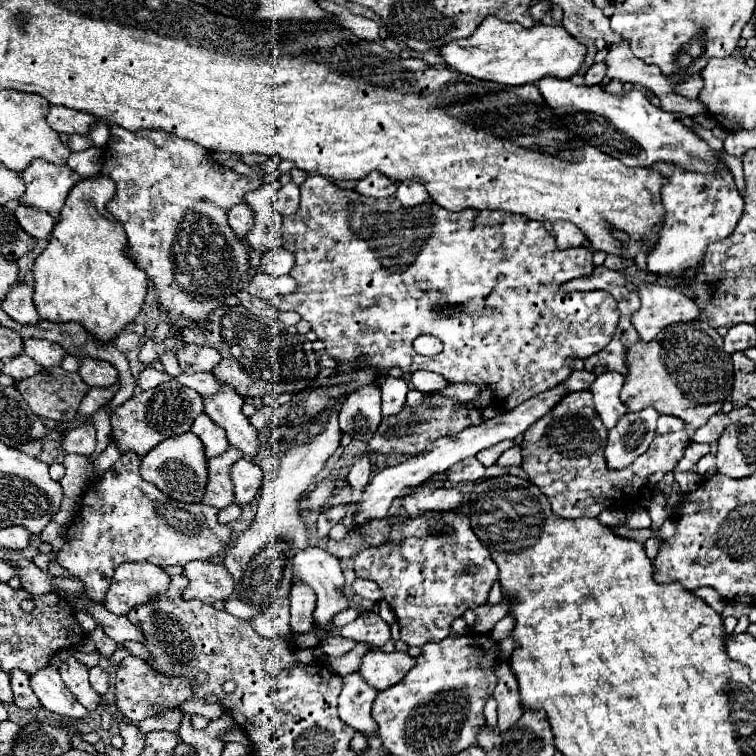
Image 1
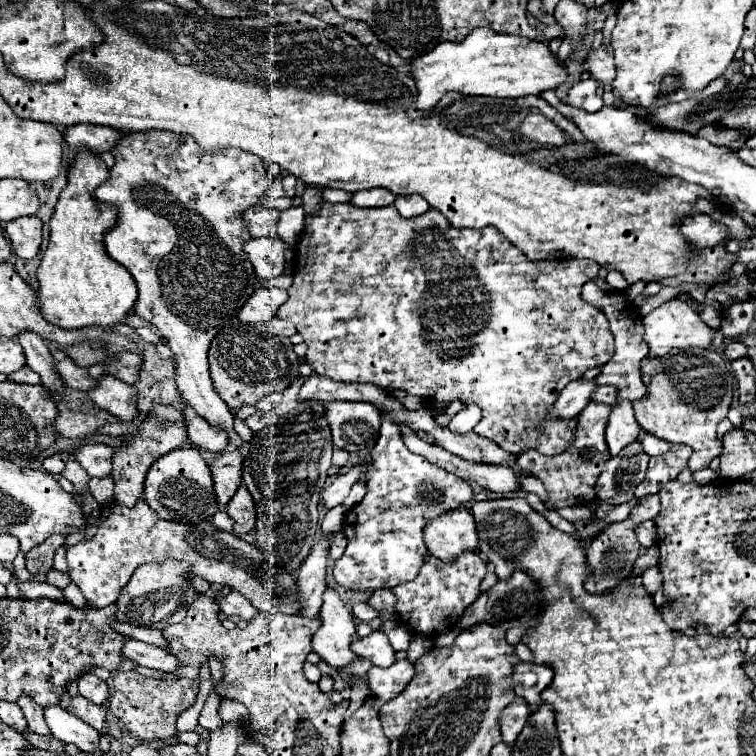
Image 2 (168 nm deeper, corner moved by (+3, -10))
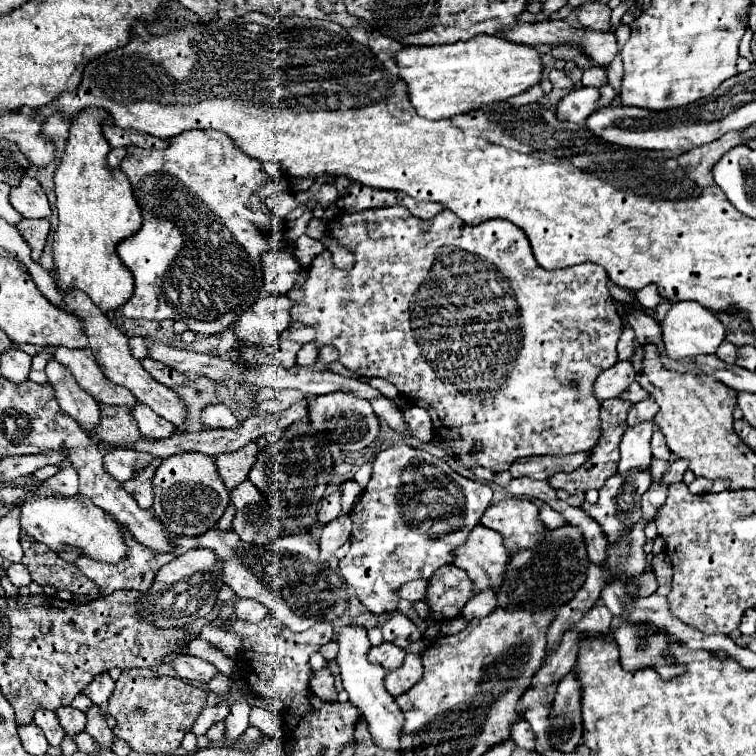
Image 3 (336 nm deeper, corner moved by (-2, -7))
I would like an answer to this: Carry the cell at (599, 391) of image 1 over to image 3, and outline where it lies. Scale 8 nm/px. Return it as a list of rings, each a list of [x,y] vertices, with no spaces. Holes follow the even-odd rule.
[[[641,423],[637,427],[627,427],[621,441],[621,461],[619,473],[627,471],[647,471],[651,467],[651,435],[653,423]]]

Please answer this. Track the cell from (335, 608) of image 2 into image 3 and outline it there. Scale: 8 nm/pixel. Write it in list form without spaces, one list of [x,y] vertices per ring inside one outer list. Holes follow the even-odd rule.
[[[343,627],[341,635],[339,635],[339,667],[341,667],[341,679],[343,679],[343,687],[349,693],[349,701],[351,705],[355,705],[361,715],[367,719],[369,723],[369,733],[373,737],[373,741],[383,749],[383,751],[393,751],[393,753],[403,753],[401,747],[401,731],[405,725],[403,713],[399,709],[399,705],[395,703],[395,697],[387,693],[387,689],[383,687],[383,679],[385,679],[385,669],[379,665],[373,665],[367,661],[367,651],[371,649],[371,643],[367,639],[367,631],[363,627]]]

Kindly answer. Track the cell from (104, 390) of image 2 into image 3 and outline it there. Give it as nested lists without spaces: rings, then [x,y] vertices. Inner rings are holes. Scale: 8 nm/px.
[[[137,405],[131,415],[135,417],[141,435],[147,439],[167,439],[171,435],[177,433],[175,425],[169,423],[167,419],[163,419],[161,415],[157,415],[153,409],[149,409],[147,405]]]

